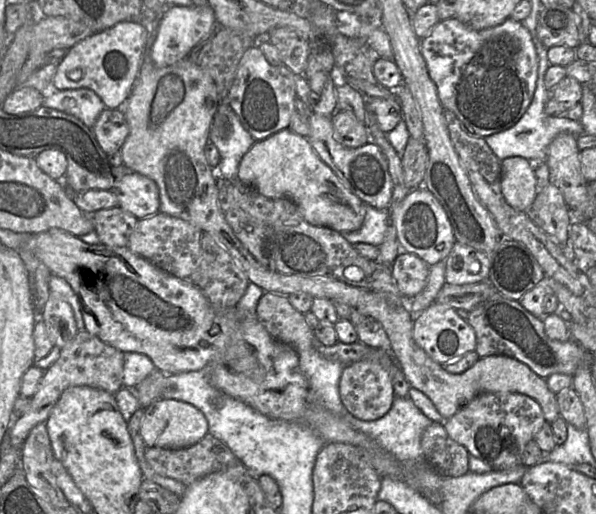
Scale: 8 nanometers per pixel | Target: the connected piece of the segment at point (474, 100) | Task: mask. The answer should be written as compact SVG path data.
M453 17L440 20L434 29L423 39L421 39L421 53L427 64L428 72L437 87L438 96L444 109L452 111L461 121L464 128L473 136L486 138L490 135L505 131L515 125L532 102L538 79L538 54L529 30L522 22L512 18L506 19L502 24L483 30L474 30Z

